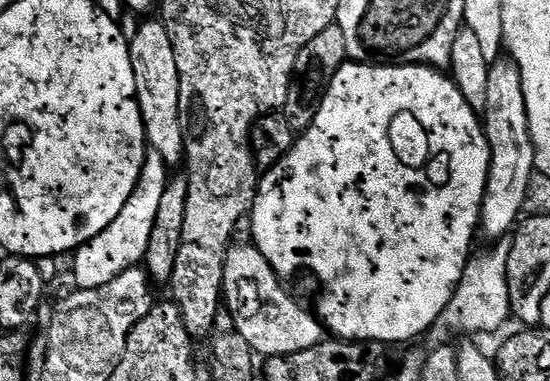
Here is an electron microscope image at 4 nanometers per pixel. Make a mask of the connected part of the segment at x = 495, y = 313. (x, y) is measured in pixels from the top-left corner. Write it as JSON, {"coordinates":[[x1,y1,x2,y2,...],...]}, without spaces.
{"coordinates":[[505,238,485,256,473,255,454,290,446,310,436,320,430,336,436,342,444,342,451,332,496,332,510,320,510,290,506,278,506,262,510,254,511,239]]}

